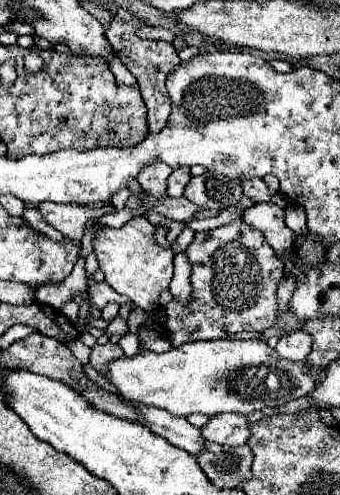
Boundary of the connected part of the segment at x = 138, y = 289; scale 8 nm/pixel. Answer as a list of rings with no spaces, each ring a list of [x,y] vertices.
[[[131,218],[121,228],[99,228],[93,240],[93,252],[97,256],[99,268],[105,274],[107,284],[117,294],[127,296],[145,312],[151,312],[159,306],[159,294],[161,290],[169,288],[169,282],[173,278],[175,252],[165,250],[155,242],[155,228],[147,218]]]

